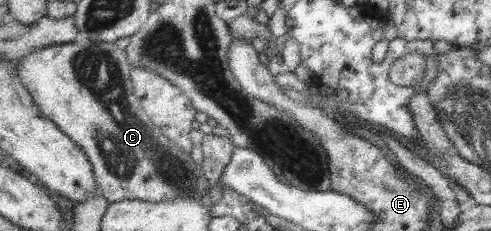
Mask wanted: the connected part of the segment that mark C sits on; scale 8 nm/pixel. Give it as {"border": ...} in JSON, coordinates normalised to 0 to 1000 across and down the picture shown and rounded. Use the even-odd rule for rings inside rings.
{"border":[[[161,139],[151,173],[132,190],[108,190],[104,199],[92,199],[63,225],[43,251],[35,251],[35,312],[41,325],[41,351],[51,372],[51,385],[65,420],[67,446],[75,450],[79,481],[165,654],[177,680],[177,701],[185,714],[187,758],[196,797],[196,823],[218,870],[218,883],[236,879],[255,861],[281,866],[299,879],[326,879],[328,870],[344,870],[348,861],[363,861],[365,853],[389,853],[413,874],[411,848],[418,823],[426,818],[430,801],[415,775],[409,749],[409,723],[403,727],[385,667],[369,658],[363,641],[356,641],[344,606],[332,584],[326,584],[328,567],[310,537],[308,515],[287,472],[285,446],[277,437],[277,416],[271,411],[271,381],[267,377],[265,307],[267,286],[255,251],[253,212],[242,212],[234,199],[232,182],[204,182],[202,173],[183,173],[171,143]]]}

